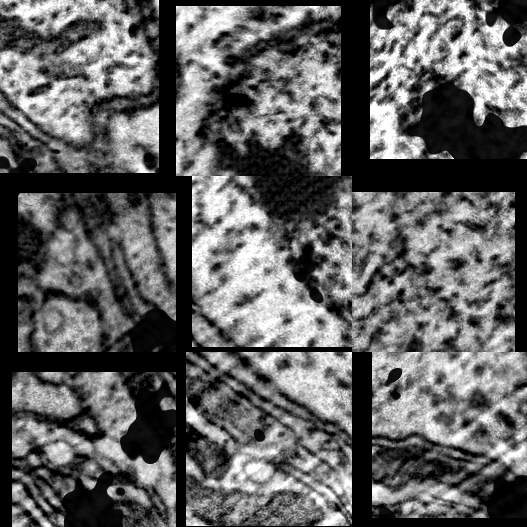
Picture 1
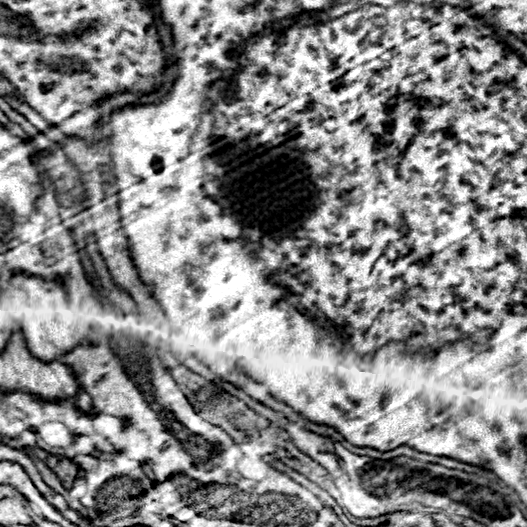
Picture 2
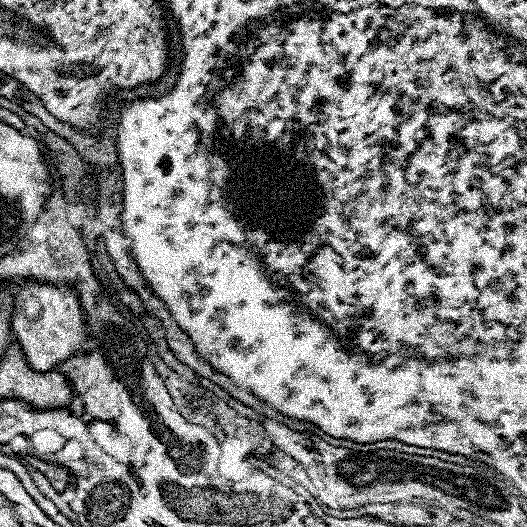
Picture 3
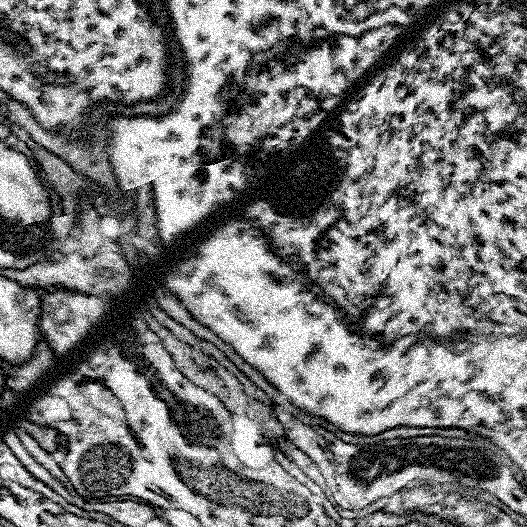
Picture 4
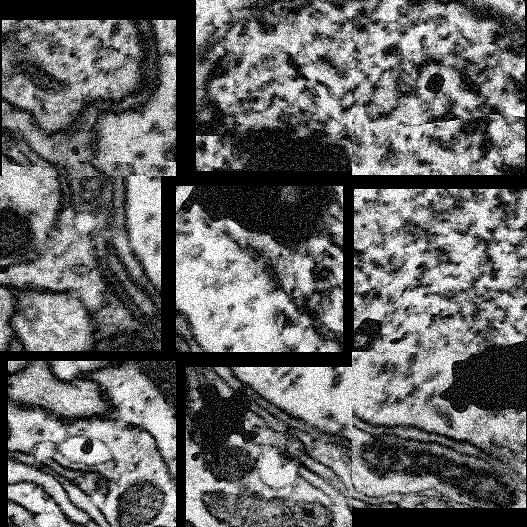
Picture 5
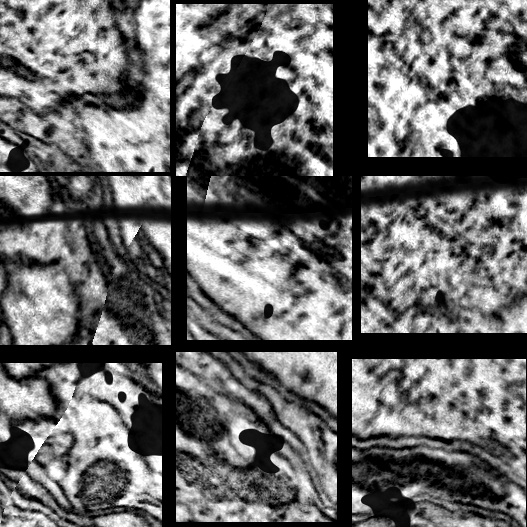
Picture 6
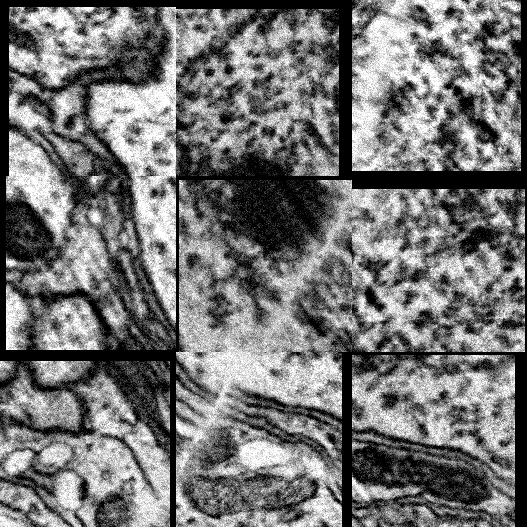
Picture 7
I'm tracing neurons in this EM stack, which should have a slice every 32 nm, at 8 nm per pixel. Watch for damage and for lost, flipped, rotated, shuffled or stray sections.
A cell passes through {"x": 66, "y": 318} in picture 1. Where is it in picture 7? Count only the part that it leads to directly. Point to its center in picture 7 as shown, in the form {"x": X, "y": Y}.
{"x": 70, "y": 339}

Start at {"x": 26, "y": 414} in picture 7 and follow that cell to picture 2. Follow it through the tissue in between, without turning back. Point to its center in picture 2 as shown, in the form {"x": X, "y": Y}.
{"x": 14, "y": 368}

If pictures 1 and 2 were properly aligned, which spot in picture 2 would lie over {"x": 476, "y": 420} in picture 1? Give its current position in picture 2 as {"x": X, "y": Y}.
{"x": 468, "y": 431}

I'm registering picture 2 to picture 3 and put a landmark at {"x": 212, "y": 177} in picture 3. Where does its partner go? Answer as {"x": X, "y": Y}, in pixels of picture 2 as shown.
{"x": 205, "y": 174}

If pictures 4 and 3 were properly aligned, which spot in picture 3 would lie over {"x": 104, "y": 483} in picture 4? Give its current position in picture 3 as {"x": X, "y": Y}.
{"x": 107, "y": 518}

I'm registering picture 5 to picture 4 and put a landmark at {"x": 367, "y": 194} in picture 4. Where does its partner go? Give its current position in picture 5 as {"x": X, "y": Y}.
{"x": 369, "y": 226}

